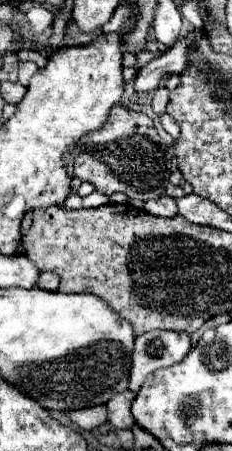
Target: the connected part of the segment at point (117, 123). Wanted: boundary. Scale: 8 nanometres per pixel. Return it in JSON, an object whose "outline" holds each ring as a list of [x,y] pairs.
{"outline":[[[114,106],[110,110],[110,122],[100,130],[86,134],[74,146],[74,176],[82,182],[90,182],[98,192],[110,196],[114,192],[124,192],[128,198],[154,200],[164,194],[170,178],[170,158],[166,158],[166,148],[158,136],[152,118],[144,112],[130,110],[126,106]]]}

